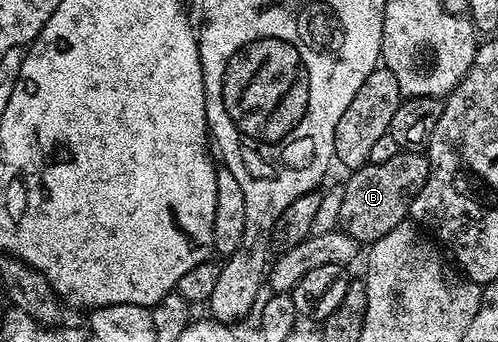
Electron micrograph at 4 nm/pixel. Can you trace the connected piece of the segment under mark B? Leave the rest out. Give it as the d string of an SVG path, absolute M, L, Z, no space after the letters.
M399 151L392 159L384 163L369 163L360 169L347 174L348 181L343 182L344 198L342 199L339 228L349 233L358 243L371 243L398 227L409 216L414 195L426 183L428 178L428 159L423 152L406 153Z

